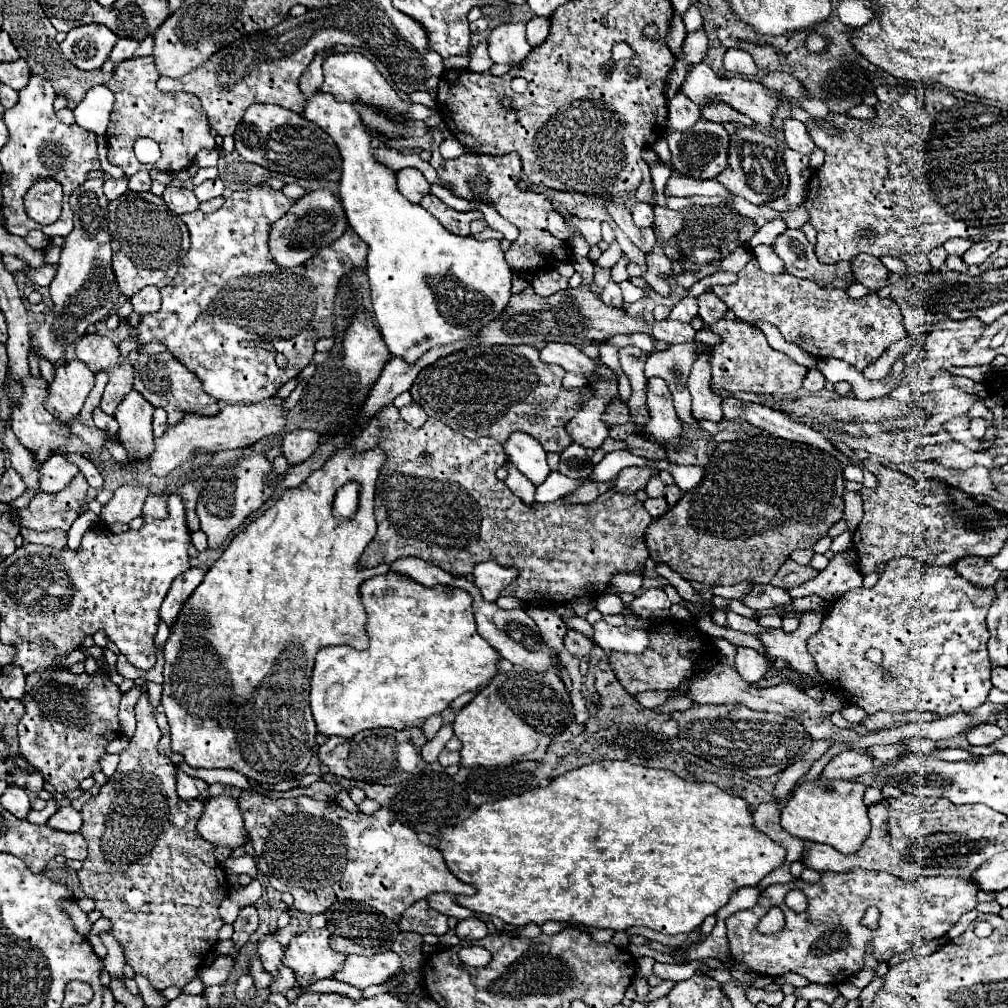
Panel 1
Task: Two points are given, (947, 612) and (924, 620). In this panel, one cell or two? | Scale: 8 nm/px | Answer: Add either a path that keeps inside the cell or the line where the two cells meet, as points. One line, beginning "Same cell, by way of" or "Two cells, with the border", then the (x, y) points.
Same cell, by way of (937, 618)

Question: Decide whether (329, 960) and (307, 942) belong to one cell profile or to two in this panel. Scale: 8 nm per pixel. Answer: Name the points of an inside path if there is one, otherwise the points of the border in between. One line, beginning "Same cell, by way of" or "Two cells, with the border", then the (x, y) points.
Same cell, by way of (326, 960)

